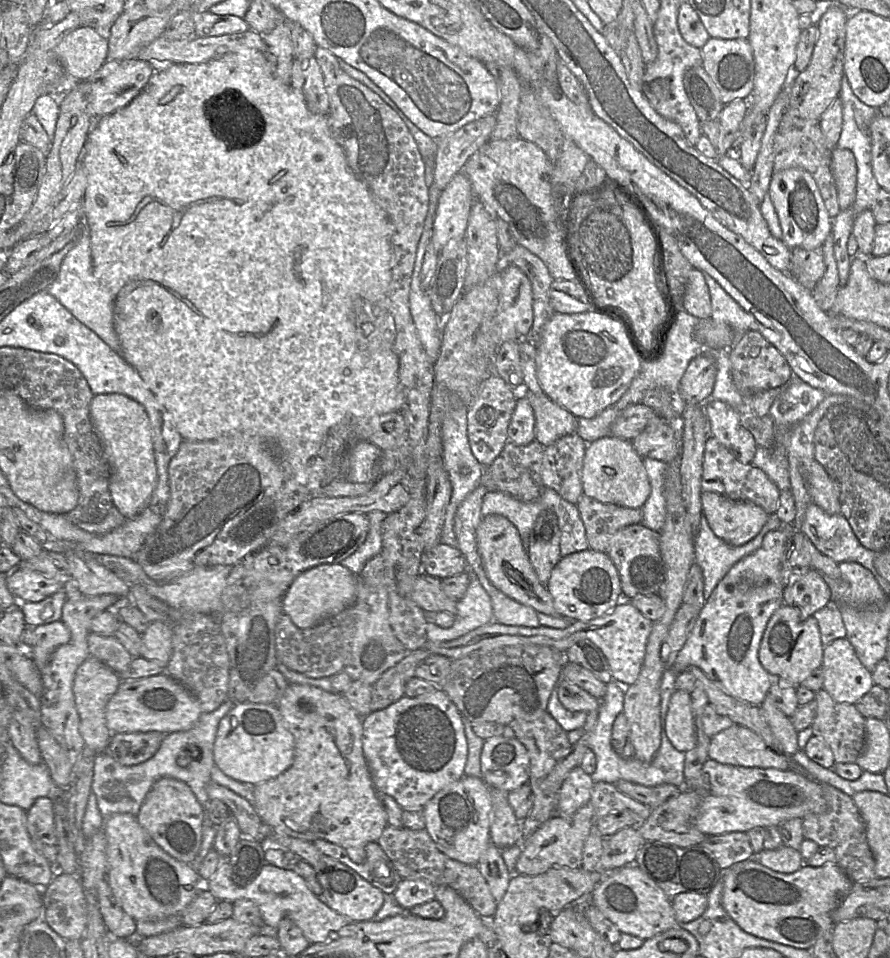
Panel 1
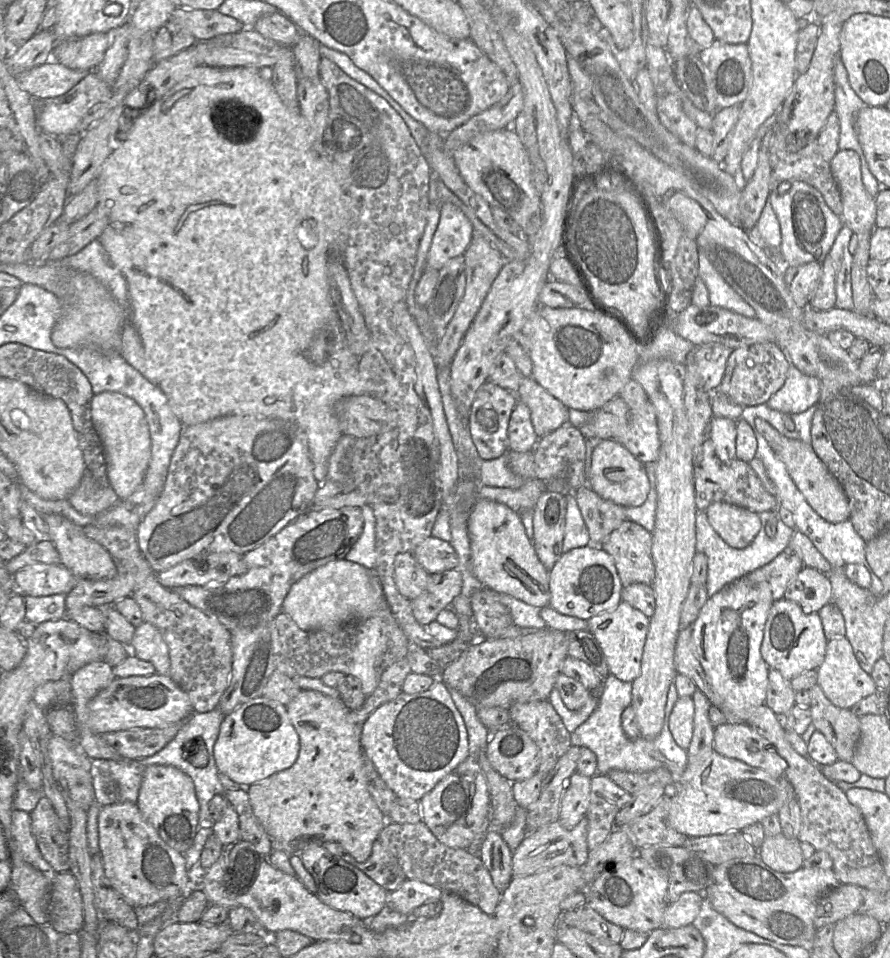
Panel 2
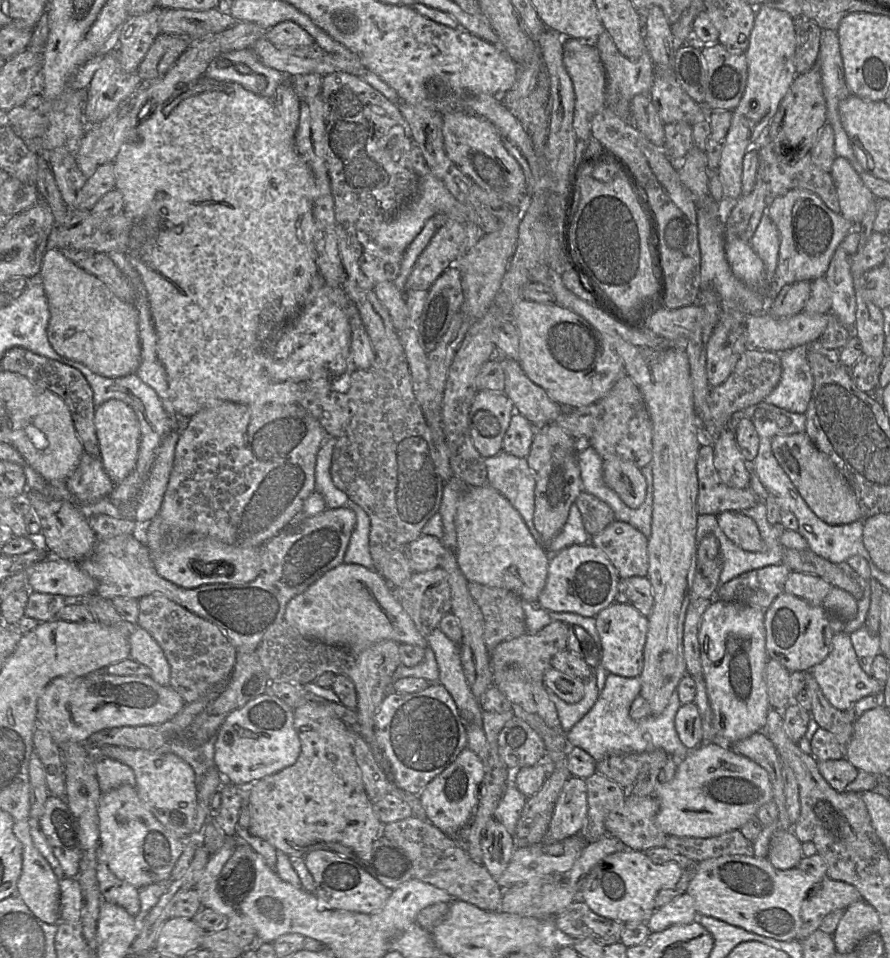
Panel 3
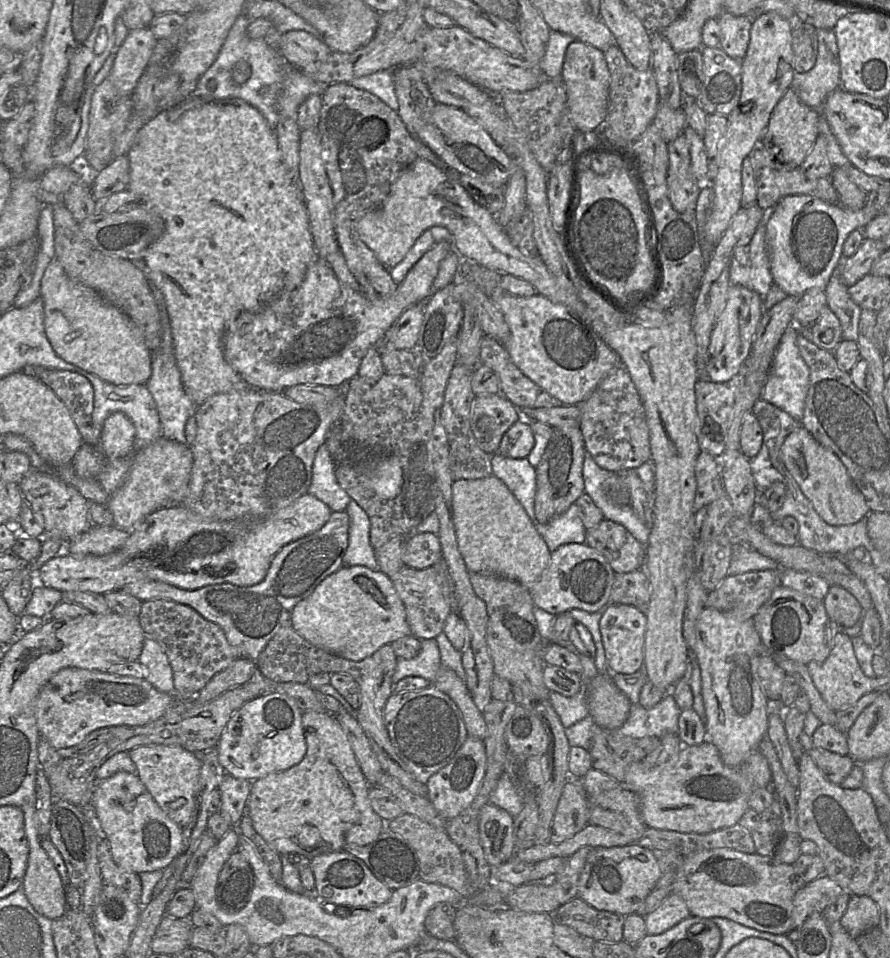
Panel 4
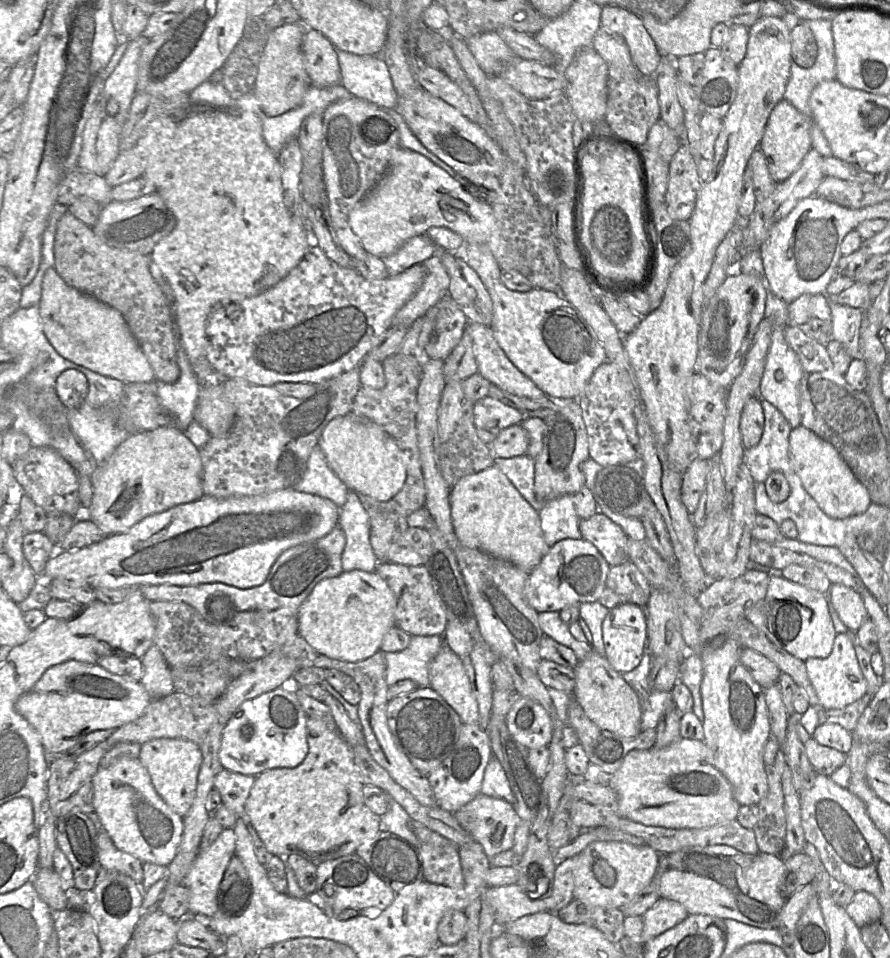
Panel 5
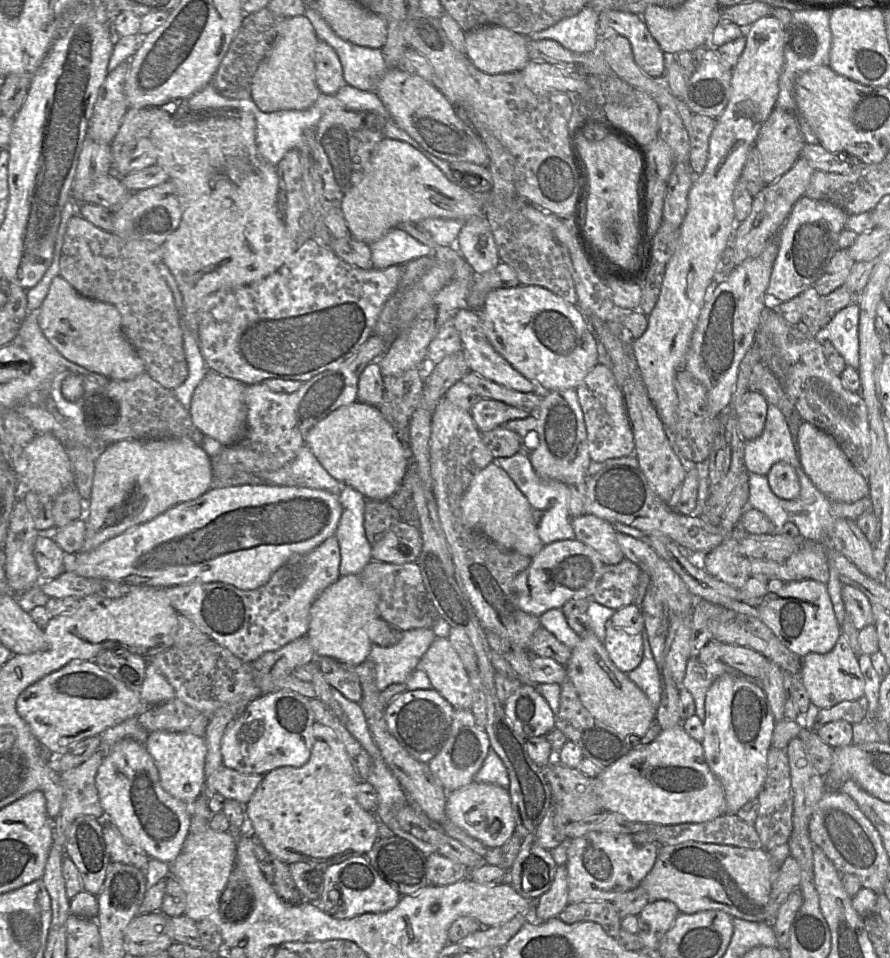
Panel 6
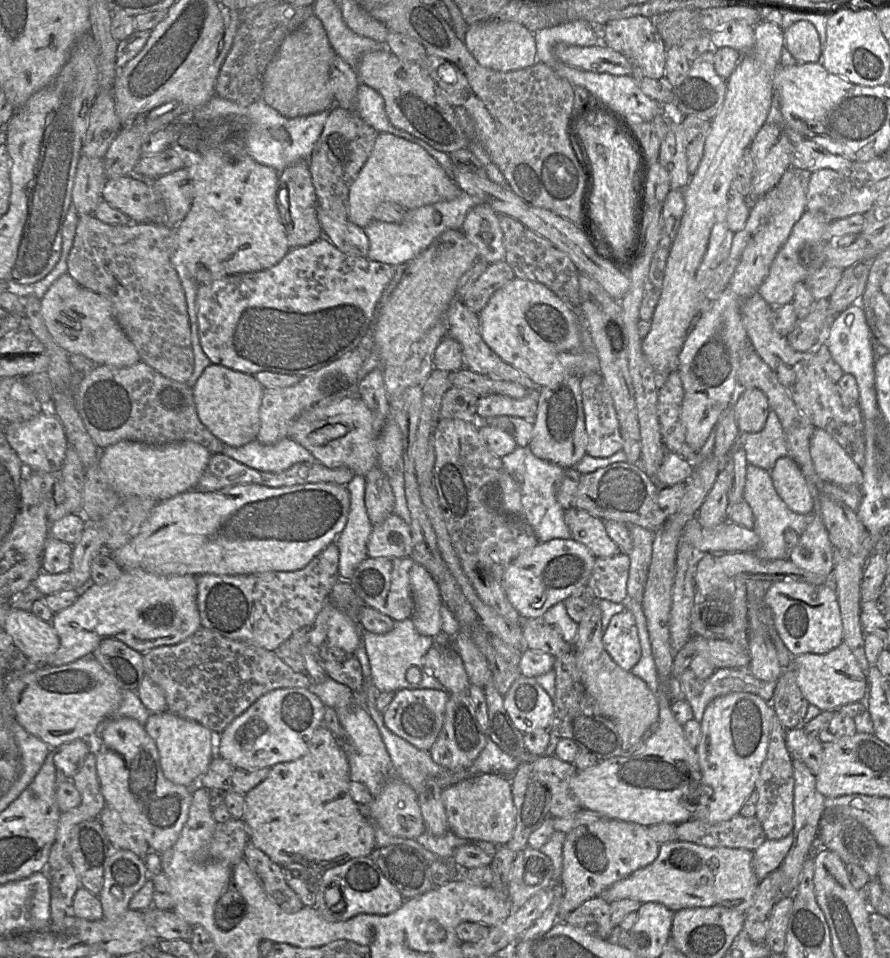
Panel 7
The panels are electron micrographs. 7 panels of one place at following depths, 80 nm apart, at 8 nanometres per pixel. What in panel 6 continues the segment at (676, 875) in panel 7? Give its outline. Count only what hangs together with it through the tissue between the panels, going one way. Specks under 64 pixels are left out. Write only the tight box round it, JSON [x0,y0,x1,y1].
[640,841,777,922]

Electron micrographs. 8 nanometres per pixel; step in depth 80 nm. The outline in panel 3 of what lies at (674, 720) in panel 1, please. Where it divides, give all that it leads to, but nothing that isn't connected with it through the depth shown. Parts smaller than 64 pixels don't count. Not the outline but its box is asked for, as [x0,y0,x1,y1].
[675,703,702,750]

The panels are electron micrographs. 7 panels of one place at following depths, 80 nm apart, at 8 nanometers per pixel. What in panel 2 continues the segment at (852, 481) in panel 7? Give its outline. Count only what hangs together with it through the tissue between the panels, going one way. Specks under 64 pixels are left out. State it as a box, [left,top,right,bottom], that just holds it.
[755,418,849,523]

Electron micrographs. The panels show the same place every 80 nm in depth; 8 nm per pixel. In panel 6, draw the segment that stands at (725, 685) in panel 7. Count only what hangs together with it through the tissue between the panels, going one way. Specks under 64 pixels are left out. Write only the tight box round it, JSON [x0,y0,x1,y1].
[681,657,738,722]

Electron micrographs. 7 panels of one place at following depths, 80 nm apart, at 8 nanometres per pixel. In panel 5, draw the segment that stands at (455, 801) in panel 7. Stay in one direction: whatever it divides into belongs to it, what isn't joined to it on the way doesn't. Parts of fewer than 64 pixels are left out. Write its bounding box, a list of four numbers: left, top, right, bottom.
[453,793,520,858]

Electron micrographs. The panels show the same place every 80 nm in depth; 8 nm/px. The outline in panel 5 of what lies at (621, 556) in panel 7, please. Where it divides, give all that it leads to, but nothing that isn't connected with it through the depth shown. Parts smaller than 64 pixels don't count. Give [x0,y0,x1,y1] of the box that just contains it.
[598,561,652,609]

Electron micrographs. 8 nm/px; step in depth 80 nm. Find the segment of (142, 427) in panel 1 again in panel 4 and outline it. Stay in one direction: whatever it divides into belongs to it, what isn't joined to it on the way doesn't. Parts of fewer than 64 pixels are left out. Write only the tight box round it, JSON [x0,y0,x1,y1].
[100,412,136,459]

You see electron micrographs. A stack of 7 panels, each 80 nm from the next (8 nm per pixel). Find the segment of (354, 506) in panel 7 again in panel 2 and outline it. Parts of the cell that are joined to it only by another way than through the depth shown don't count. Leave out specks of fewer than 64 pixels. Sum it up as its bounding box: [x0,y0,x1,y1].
[344,506,376,571]

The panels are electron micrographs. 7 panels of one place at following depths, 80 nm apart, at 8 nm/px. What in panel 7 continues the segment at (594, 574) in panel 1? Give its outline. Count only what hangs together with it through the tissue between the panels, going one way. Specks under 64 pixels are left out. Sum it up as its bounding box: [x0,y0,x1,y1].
[503,538,595,620]

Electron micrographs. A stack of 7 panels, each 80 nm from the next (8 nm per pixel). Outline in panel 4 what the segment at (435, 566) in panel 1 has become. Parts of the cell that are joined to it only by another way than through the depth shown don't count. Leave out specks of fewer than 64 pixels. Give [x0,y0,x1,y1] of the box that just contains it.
[402,532,441,570]

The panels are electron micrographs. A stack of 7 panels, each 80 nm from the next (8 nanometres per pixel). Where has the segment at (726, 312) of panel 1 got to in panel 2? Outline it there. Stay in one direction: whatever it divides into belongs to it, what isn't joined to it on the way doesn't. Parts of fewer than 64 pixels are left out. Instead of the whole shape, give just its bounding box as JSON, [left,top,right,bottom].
[698,253,756,318]

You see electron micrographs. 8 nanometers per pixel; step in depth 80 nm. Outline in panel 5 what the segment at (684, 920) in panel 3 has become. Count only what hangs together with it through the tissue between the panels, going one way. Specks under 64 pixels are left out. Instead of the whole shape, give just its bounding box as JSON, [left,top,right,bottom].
[642,898,689,942]

